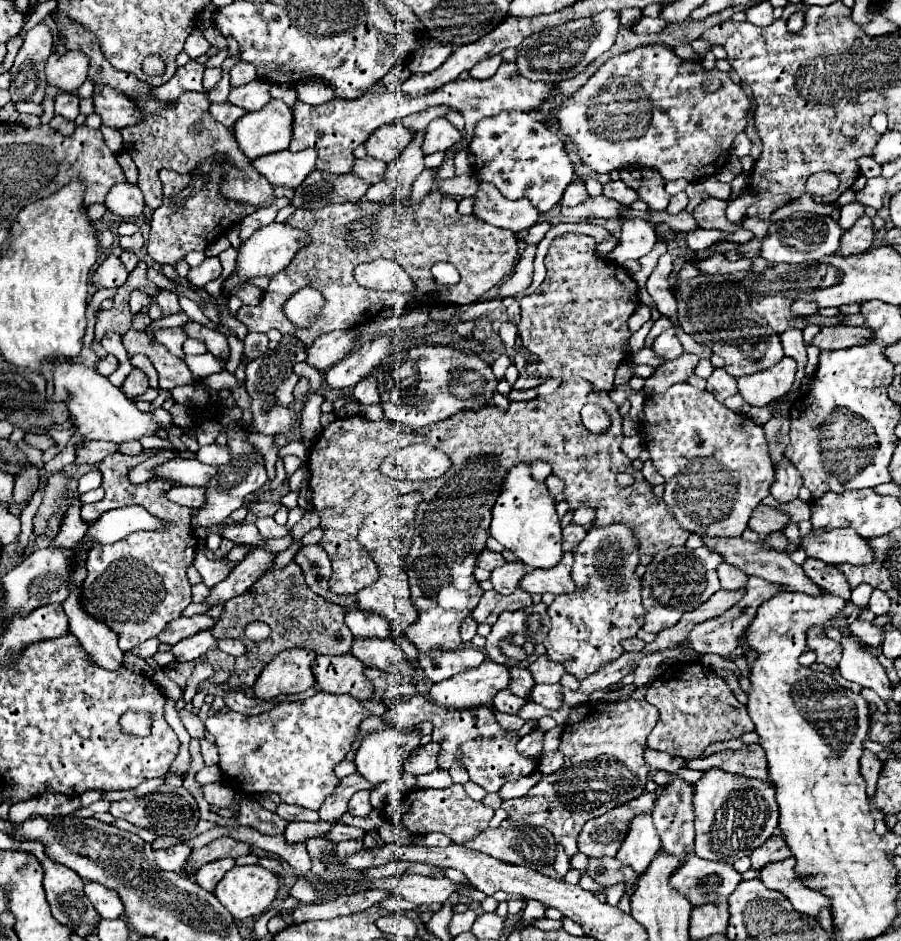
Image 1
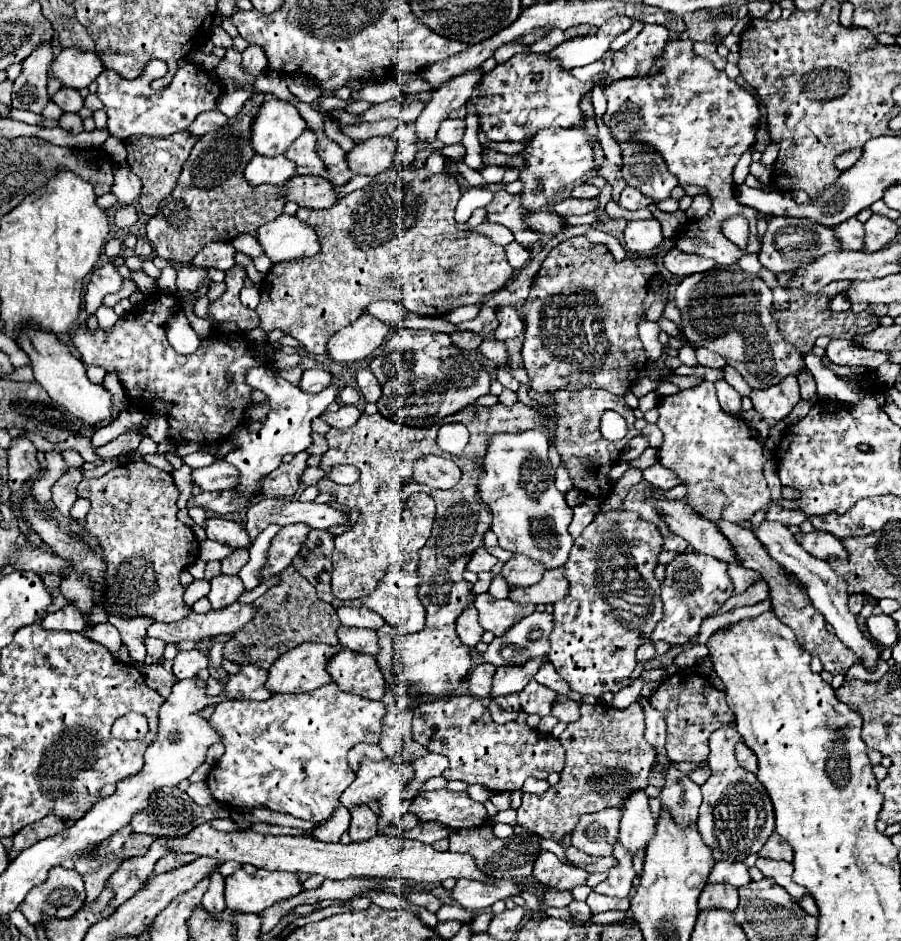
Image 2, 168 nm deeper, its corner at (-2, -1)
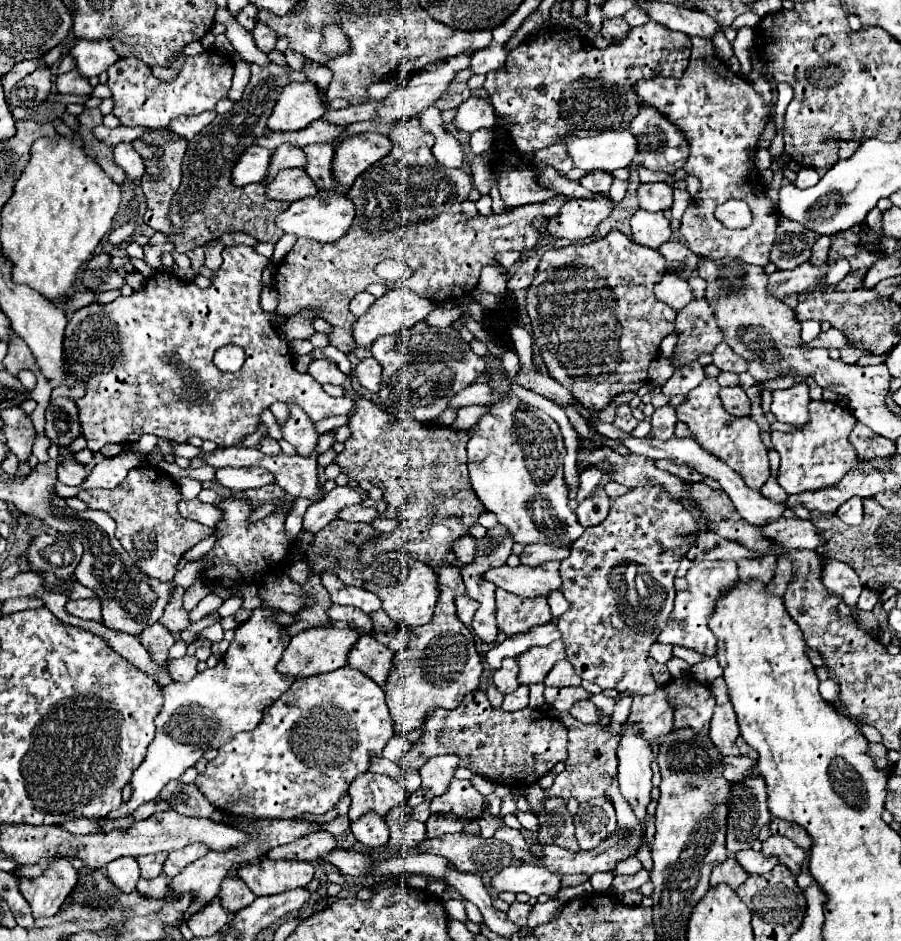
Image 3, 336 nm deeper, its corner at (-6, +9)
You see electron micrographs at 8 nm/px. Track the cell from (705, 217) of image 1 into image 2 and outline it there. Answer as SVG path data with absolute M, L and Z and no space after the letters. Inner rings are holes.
M706 194L704 196L694 196L694 202L688 208L686 216L692 218L692 220L700 220L700 218L704 218L710 212L710 204L712 204L712 200Z

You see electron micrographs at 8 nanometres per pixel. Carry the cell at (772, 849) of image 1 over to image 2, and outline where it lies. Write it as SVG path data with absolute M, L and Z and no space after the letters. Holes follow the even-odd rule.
M776 832L772 834L772 838L768 838L768 842L762 846L762 850L758 852L760 858L770 858L770 860L786 860L792 862L792 848L788 846L788 842L784 842Z

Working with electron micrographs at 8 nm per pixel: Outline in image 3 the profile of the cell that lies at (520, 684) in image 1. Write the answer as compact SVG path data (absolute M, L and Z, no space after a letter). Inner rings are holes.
M578 686L578 688L546 688L544 698L546 698L546 704L550 704L552 708L556 708L560 712L568 712L576 702L588 700L588 698L592 698L592 694L586 692L582 686Z

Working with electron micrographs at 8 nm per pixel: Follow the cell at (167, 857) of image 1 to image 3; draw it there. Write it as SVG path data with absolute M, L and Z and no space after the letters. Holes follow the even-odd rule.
M190 844L182 850L176 850L176 852L170 852L168 854L168 860L164 864L164 874L168 878L174 878L176 874L180 874L188 864L196 862L198 858L206 856L210 852L210 848L206 844Z

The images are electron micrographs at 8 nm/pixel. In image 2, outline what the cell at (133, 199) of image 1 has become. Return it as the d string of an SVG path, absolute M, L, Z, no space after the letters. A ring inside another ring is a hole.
M120 164L114 168L114 184L112 184L112 194L118 198L120 206L132 206L138 202L140 198L140 190L142 190L142 182L136 174L132 174L132 170L126 164Z

